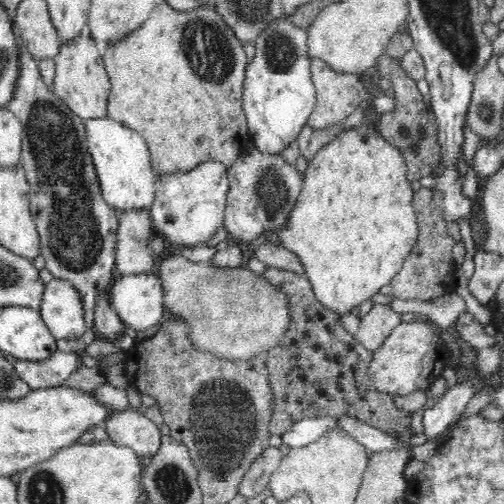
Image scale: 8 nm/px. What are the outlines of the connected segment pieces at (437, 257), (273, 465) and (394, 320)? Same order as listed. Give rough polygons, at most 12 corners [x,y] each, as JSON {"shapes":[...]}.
{"shapes":[[[436,163],[414,184],[418,234],[390,279],[392,295],[431,301],[454,290],[454,239]],[[269,444],[250,460],[236,494],[254,498],[282,460]],[[374,303],[354,335],[376,350],[401,323],[390,306]]]}

